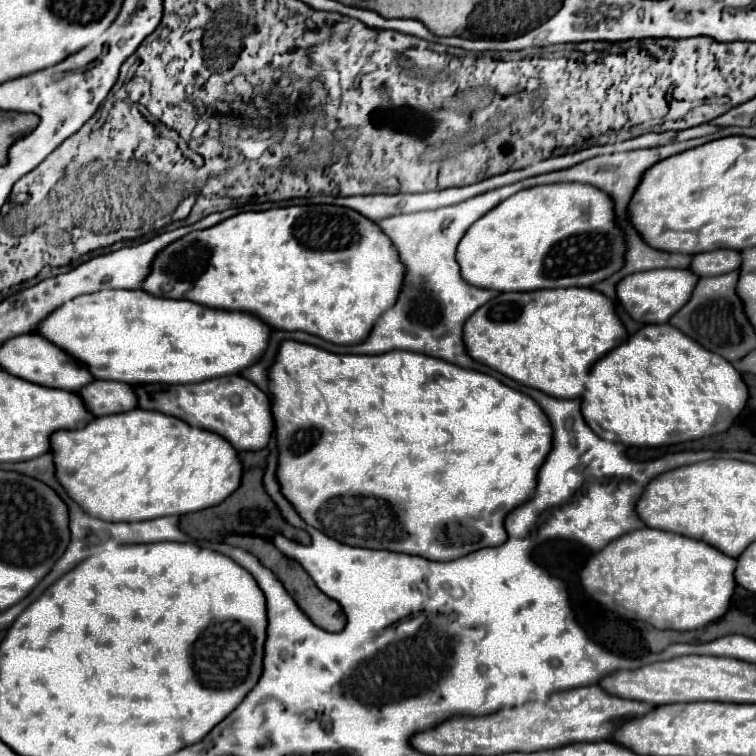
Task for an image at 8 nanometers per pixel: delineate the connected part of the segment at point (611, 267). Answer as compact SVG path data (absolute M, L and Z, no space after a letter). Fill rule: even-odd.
M542 185L542 187L530 187L524 191L518 191L516 195L508 197L494 209L490 209L484 217L480 217L460 239L458 249L456 249L456 261L460 265L460 275L468 285L480 287L480 289L494 289L494 291L536 291L536 289L556 289L556 287L588 287L598 281L604 281L612 273L616 273L624 265L624 253L626 253L626 243L624 243L624 233L614 225L614 203L606 193L598 193L598 189L590 189L590 185Z

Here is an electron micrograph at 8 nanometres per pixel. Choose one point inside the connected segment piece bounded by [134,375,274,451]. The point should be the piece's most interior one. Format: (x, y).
(233, 407)

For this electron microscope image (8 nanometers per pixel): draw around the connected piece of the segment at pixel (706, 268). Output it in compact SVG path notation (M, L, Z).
M718 249L710 253L698 253L692 257L690 271L698 277L712 277L736 271L740 267L740 253L732 249Z

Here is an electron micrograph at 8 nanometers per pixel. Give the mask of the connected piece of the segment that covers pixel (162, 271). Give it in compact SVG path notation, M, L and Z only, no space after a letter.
M300 205L238 213L214 227L180 237L154 257L140 289L154 297L188 299L210 309L246 311L272 329L306 331L336 345L354 345L366 339L378 313L394 303L402 273L390 239L372 221L338 205Z

